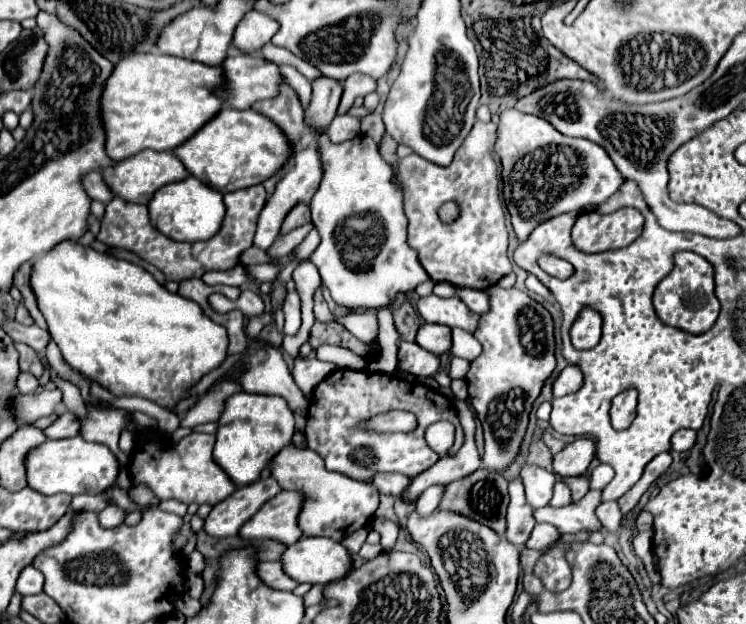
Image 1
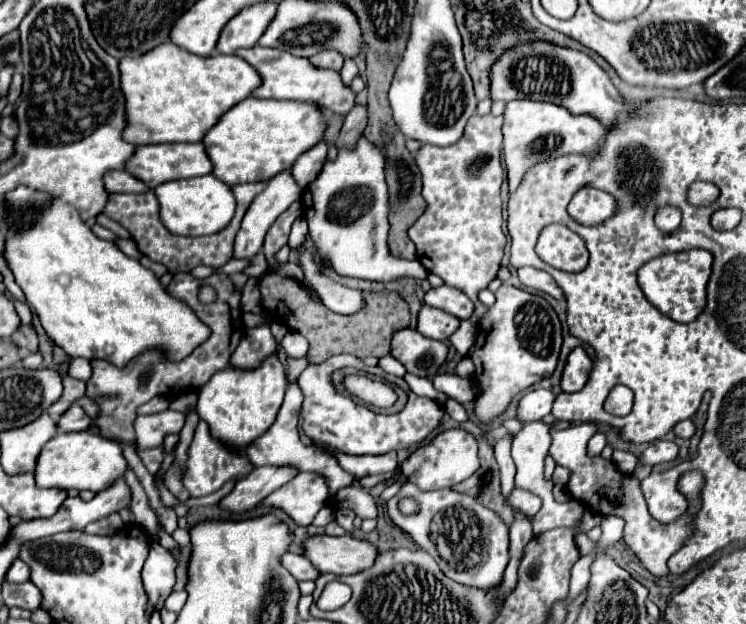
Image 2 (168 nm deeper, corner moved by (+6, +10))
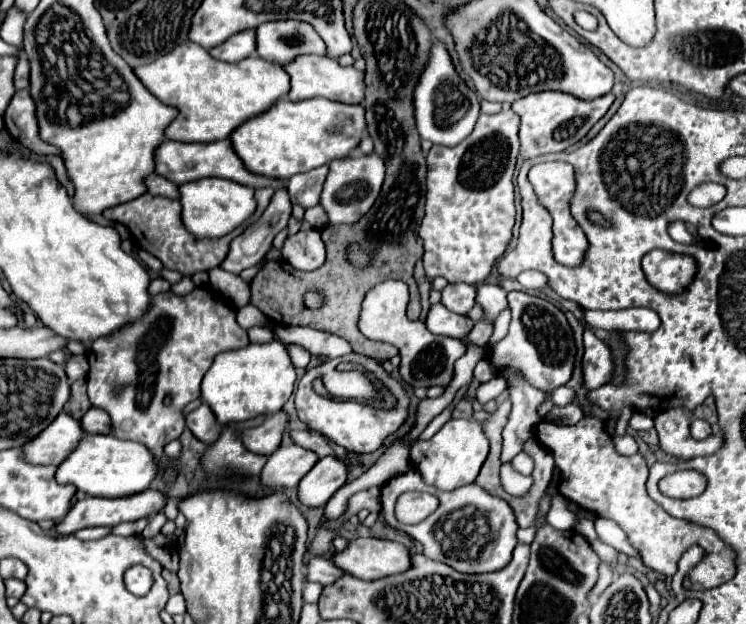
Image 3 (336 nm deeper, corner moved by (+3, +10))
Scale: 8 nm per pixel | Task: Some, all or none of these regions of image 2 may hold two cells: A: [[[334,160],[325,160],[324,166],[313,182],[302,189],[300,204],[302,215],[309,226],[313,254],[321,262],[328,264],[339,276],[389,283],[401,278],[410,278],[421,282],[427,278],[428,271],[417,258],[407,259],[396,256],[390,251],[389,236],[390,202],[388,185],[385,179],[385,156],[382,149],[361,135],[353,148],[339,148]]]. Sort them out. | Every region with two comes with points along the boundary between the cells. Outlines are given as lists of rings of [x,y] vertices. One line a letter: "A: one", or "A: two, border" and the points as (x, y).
A: one

